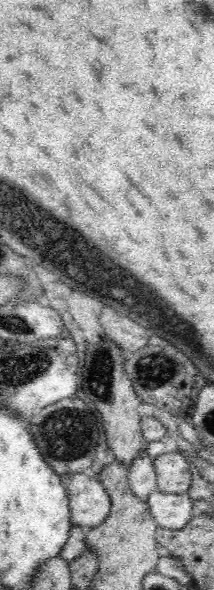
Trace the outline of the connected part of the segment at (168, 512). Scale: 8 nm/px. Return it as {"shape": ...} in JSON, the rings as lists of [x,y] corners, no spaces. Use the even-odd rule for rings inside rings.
{"shape":[[[156,489],[150,494],[146,502],[159,527],[179,530],[192,519],[194,500],[188,492],[167,494]]]}

